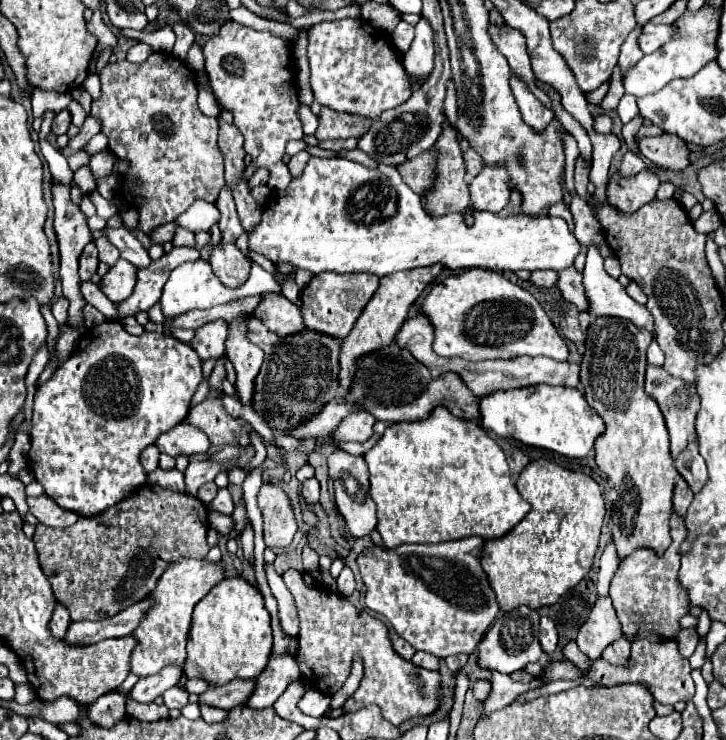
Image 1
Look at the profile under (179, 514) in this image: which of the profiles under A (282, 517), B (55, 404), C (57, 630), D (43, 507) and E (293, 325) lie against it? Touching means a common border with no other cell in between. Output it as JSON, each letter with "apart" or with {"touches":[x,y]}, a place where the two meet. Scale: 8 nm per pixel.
{"A":"apart","B":{"touches":[114,503]},"C":{"touches":[67,610]},"D":{"touches":[47,525]},"E":"apart"}

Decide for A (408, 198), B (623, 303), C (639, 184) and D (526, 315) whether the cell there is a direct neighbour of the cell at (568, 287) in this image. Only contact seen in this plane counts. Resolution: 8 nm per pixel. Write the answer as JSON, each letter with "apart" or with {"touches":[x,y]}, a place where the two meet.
{"A":{"touches":[566,267]},"B":{"touches":[584,292]},"C":"apart","D":"apart"}

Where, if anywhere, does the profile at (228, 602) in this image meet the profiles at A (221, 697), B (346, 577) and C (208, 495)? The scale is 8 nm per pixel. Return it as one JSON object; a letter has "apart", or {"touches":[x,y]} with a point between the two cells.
{"A":{"touches":[230,681]},"B":"apart","C":"apart"}

